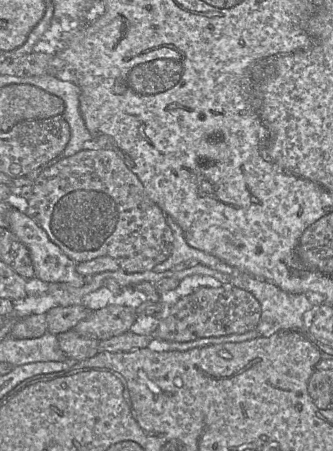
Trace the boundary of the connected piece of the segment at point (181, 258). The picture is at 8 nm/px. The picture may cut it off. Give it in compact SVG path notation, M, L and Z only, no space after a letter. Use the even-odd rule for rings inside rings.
M166 215L166 223L173 233L173 250L171 255L164 262L156 265L152 271L163 272L184 262L197 262L225 274L233 274L236 271L233 266L225 263L216 256L189 246L183 230L169 215Z

